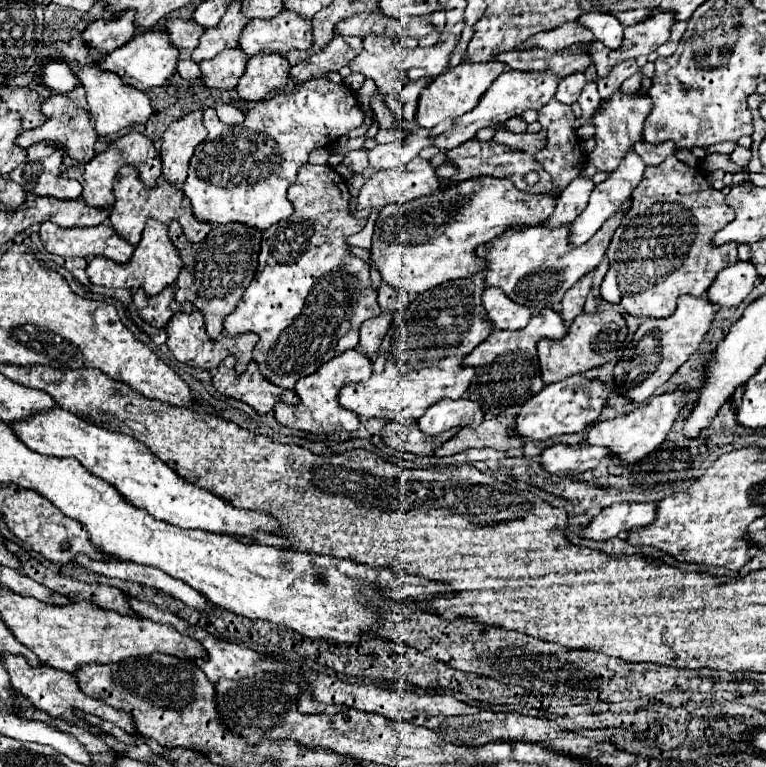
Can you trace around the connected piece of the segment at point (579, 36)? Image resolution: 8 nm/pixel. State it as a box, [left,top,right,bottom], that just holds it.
[520,21,592,53]

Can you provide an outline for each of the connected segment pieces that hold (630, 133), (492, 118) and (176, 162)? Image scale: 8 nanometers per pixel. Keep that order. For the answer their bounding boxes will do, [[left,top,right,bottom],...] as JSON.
[[588,93,652,173],[432,71,558,151],[160,111,206,187]]

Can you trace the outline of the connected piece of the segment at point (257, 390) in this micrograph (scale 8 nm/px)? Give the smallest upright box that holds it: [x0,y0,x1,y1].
[212,355,298,415]

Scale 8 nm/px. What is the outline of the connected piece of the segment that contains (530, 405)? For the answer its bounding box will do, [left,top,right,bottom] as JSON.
[516,375,610,441]

